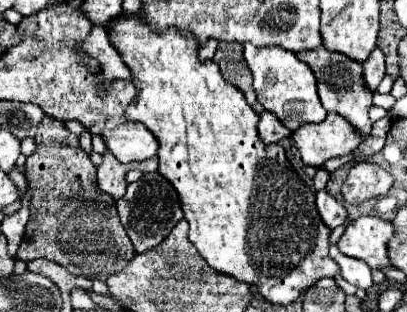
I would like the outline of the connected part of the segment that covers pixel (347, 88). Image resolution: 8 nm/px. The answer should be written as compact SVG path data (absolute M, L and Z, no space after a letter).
M324 47L320 49L310 49L304 53L296 53L296 57L304 63L310 65L310 69L316 75L318 81L318 95L320 101L324 105L326 111L336 111L342 117L346 117L354 127L358 127L362 131L362 135L366 137L370 133L370 119L368 119L368 107L372 105L372 91L368 91L368 87L364 85L362 79L362 65L358 65L356 61L348 59L342 53L332 53Z

